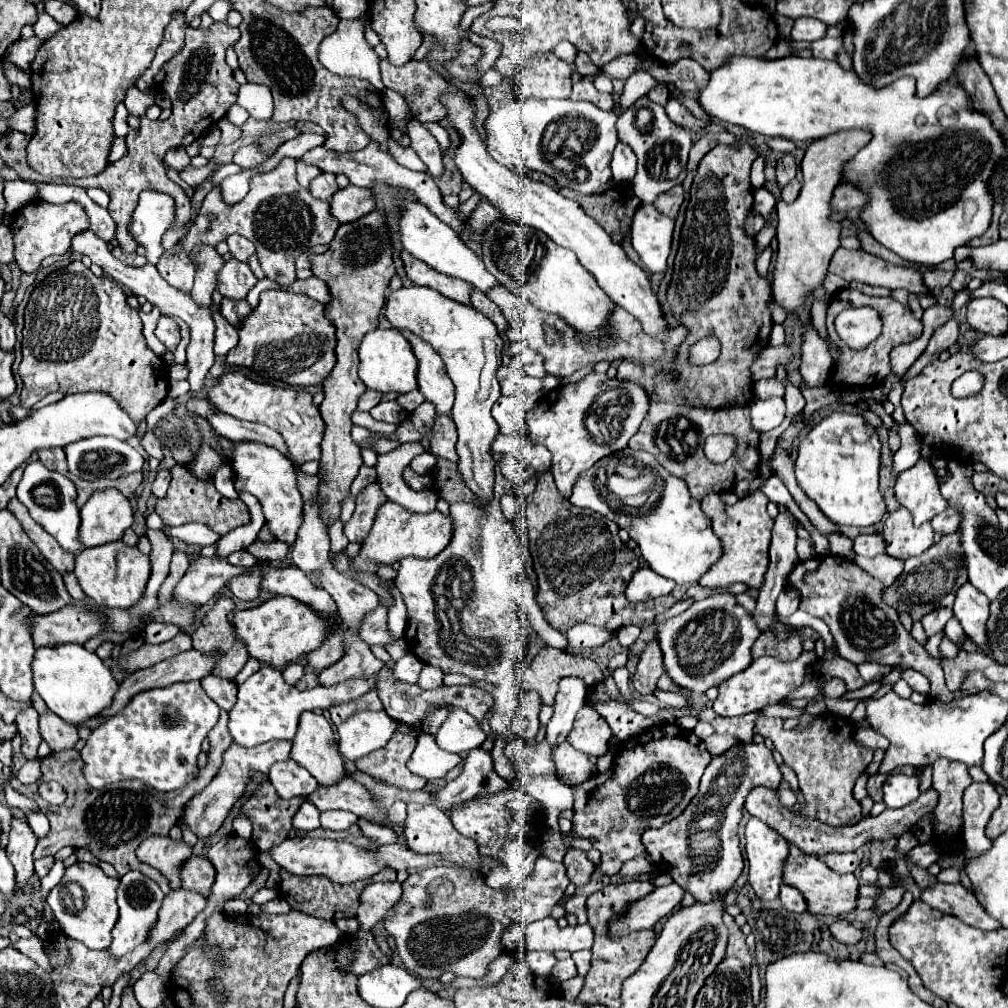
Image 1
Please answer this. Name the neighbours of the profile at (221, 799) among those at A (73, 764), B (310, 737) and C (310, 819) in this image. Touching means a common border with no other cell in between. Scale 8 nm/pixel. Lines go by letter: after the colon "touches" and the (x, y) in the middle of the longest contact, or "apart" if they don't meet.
A: touches (208, 783)
B: touches (290, 749)
C: apart

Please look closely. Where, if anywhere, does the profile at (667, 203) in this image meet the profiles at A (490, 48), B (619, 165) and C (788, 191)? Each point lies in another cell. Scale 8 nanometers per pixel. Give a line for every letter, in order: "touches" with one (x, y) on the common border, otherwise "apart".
A: apart
B: apart
C: apart

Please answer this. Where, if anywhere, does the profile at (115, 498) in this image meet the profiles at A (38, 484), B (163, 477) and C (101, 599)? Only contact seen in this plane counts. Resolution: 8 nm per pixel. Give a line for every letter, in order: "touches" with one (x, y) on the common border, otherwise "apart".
A: touches (78, 530)
B: apart
C: touches (103, 544)

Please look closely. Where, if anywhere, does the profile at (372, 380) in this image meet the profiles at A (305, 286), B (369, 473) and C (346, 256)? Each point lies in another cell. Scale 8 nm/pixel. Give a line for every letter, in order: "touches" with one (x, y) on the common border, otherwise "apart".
A: apart
B: apart
C: touches (358, 359)

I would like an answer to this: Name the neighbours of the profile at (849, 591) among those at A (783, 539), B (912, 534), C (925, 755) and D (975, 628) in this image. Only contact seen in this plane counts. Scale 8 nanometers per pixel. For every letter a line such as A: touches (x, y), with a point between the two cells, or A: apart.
A: touches (791, 572)
B: apart
C: touches (942, 700)
D: apart

